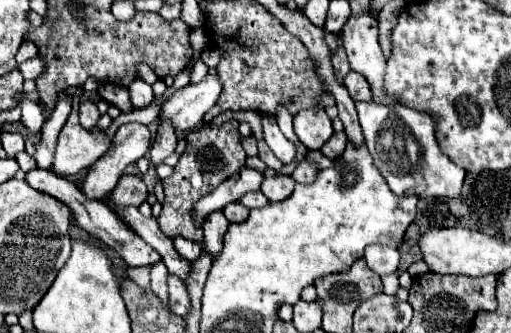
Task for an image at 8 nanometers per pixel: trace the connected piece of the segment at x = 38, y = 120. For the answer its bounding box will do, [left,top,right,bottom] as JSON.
[21,93,45,132]

